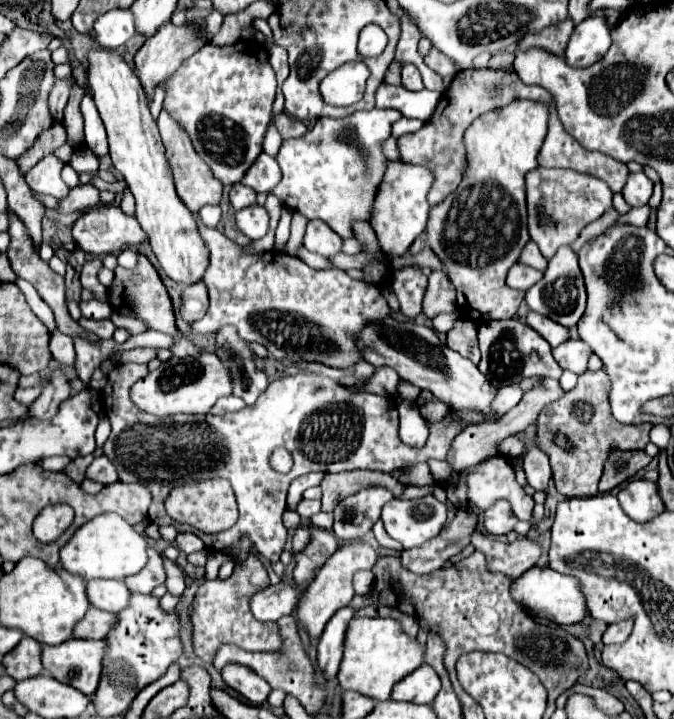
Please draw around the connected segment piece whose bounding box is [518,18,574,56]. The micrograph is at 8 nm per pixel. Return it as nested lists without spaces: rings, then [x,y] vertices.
[[[568,18],[566,22],[562,22],[562,26],[550,26],[548,30],[542,30],[538,34],[528,34],[518,42],[518,50],[542,48],[554,56],[564,56],[572,28],[574,28],[574,22]]]

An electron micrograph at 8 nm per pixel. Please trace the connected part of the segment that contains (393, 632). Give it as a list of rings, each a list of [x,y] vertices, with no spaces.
[[[352,618],[346,628],[338,684],[342,690],[354,690],[374,700],[388,700],[392,686],[424,664],[424,652],[424,646],[408,638],[392,618]]]

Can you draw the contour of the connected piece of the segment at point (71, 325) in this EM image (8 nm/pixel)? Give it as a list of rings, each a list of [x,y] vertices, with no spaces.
[[[8,212],[8,222],[10,222],[10,228],[8,228],[8,234],[10,234],[10,248],[8,248],[6,254],[8,254],[8,258],[10,258],[10,264],[12,264],[14,274],[16,274],[18,278],[28,280],[28,282],[38,290],[40,298],[52,308],[52,312],[54,312],[54,316],[56,316],[56,326],[58,326],[60,332],[64,332],[64,334],[68,334],[68,336],[72,336],[72,338],[84,338],[84,340],[88,340],[90,344],[98,344],[100,338],[98,338],[96,334],[86,332],[86,330],[84,330],[80,324],[76,324],[76,322],[72,320],[72,316],[68,314],[66,300],[64,300],[64,278],[58,276],[56,272],[52,272],[50,266],[38,256],[36,246],[34,246],[32,238],[30,238],[26,226],[22,224],[22,220],[20,220],[14,212]]]

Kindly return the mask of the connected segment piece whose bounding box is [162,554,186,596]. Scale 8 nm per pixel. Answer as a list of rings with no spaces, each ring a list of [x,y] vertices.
[[[164,554],[164,568],[166,568],[166,586],[168,586],[168,592],[174,594],[174,596],[182,596],[184,590],[186,590],[186,584],[184,584],[184,572],[178,568],[178,564],[174,560],[168,560]]]

